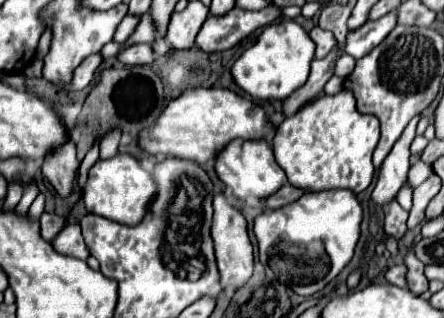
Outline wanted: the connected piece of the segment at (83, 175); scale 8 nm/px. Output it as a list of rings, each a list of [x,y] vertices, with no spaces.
[[[96,141],[94,146],[88,151],[84,159],[82,160],[79,167],[79,180],[78,180],[78,194],[81,197],[82,188],[87,180],[87,174],[89,168],[95,164],[95,162],[99,159],[99,142]]]

